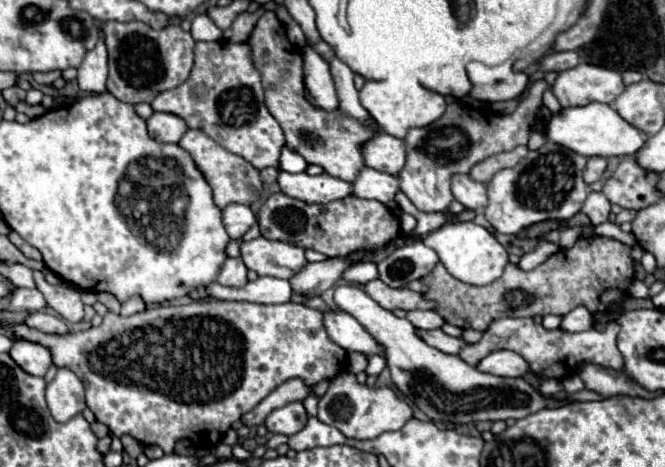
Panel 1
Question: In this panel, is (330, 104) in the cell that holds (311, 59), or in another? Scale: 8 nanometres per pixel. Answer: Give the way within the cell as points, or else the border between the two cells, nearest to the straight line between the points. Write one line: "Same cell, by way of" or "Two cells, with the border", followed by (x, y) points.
Same cell, by way of (320, 82)

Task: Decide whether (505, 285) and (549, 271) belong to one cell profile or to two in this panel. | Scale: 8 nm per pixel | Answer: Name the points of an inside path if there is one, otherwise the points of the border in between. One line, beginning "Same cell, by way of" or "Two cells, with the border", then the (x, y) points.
Same cell, by way of (526, 283)

